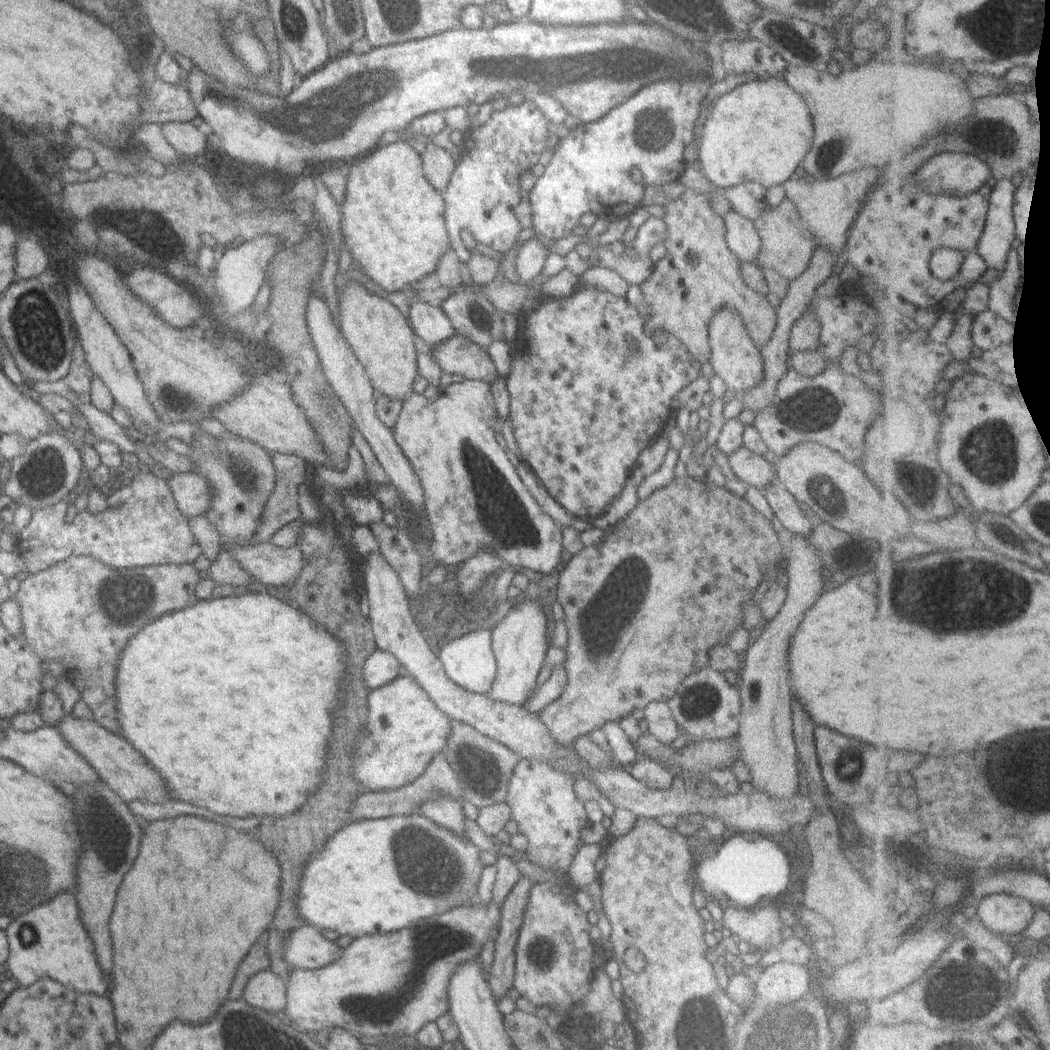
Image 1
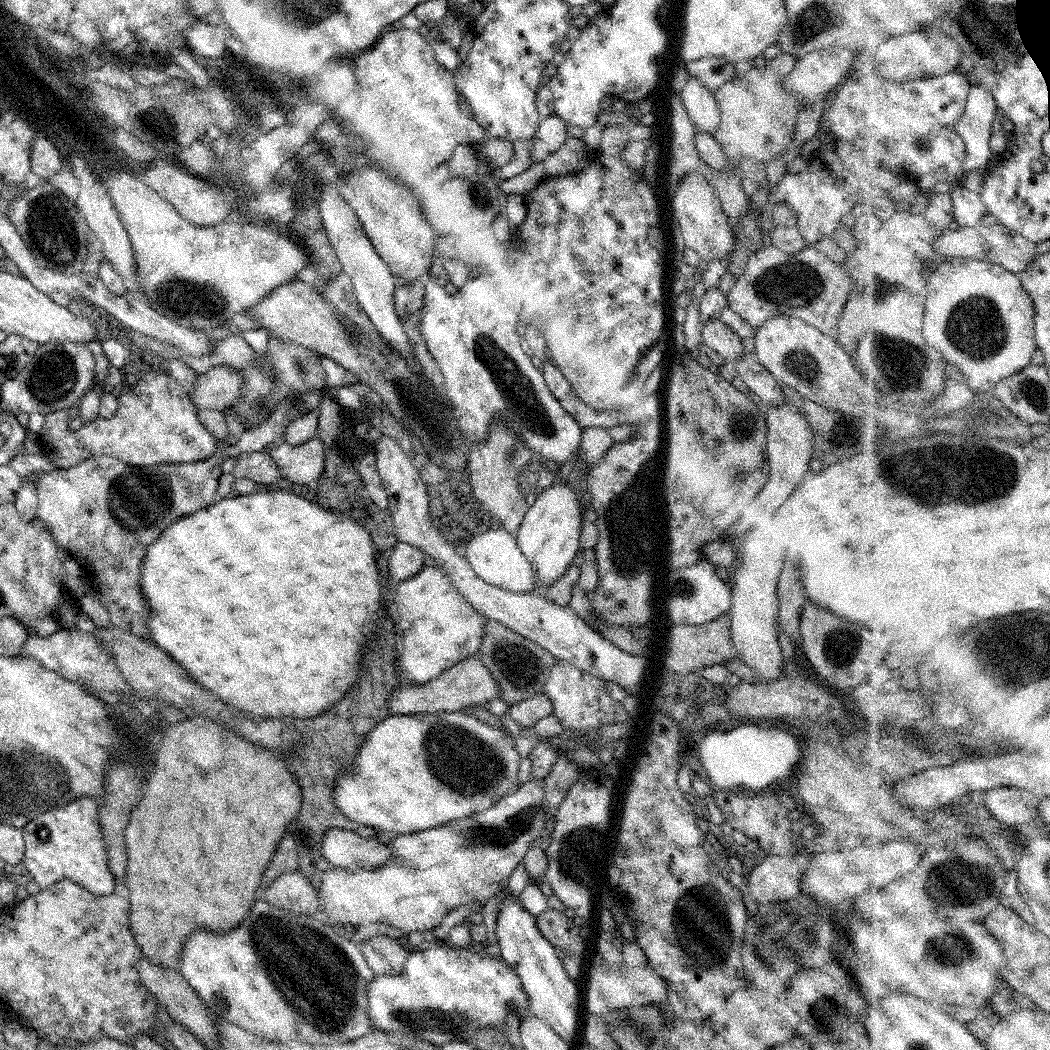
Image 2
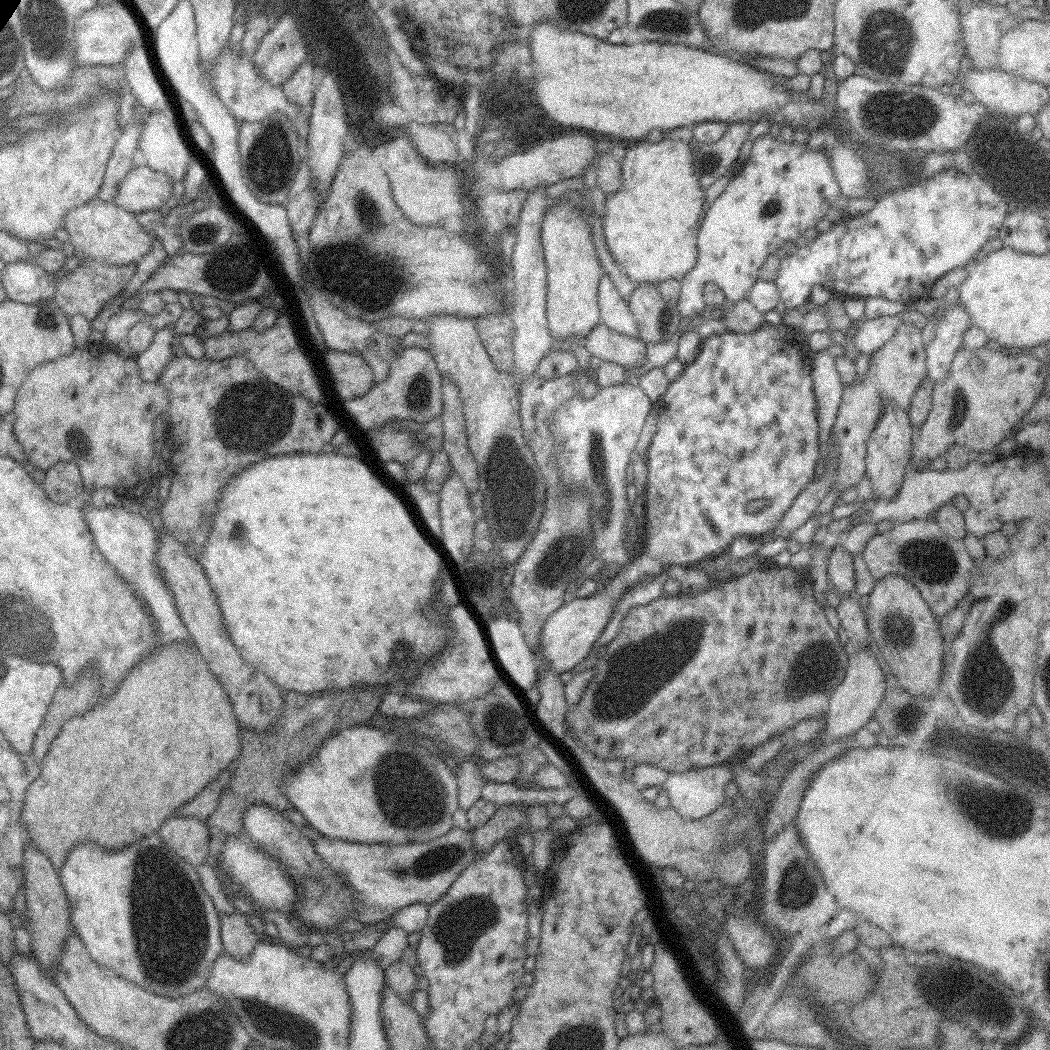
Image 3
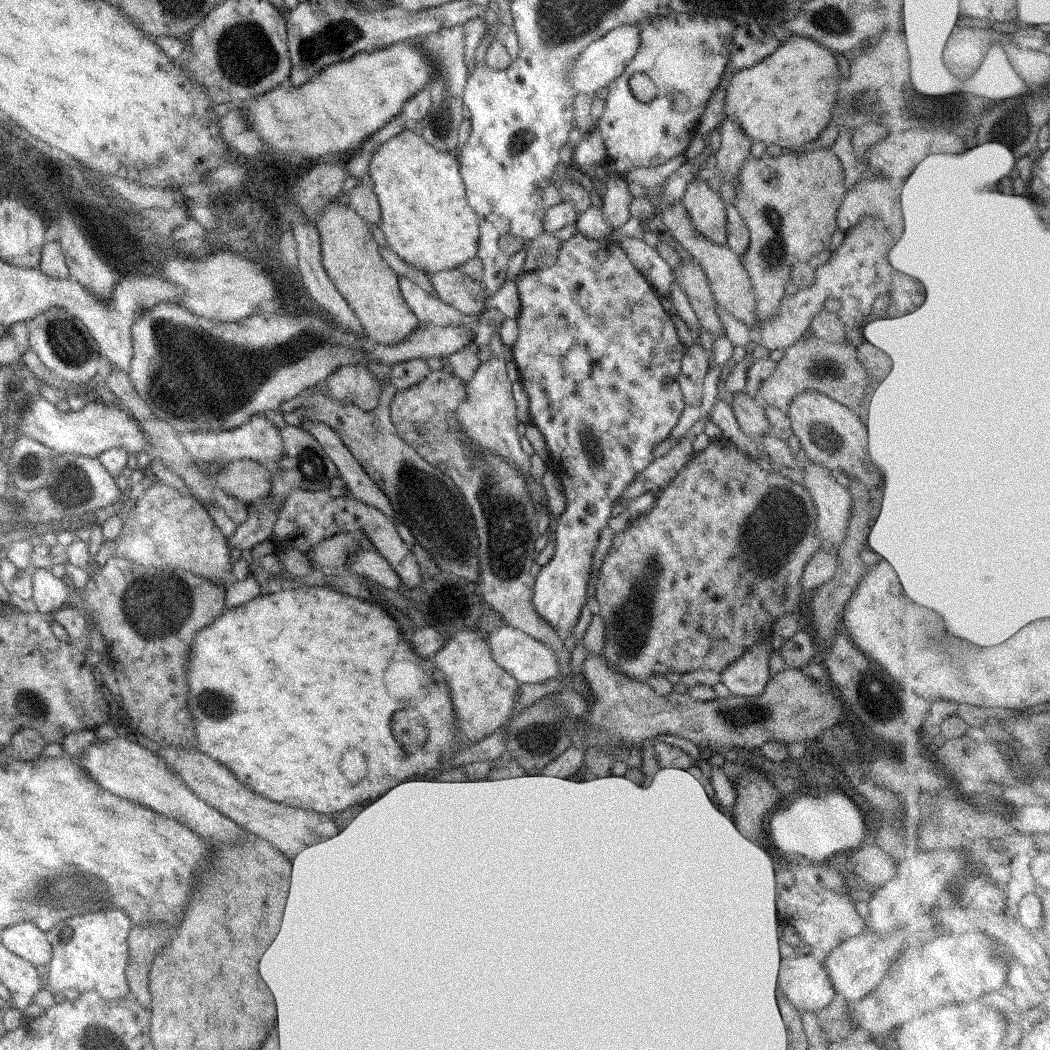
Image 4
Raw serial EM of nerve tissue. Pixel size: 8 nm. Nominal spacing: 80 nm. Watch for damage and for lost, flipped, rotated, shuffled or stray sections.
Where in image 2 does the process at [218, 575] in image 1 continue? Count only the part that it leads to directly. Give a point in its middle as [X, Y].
[258, 468]

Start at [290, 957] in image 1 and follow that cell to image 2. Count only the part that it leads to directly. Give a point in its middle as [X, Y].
[345, 850]

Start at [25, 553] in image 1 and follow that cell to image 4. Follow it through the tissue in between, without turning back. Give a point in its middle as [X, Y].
[165, 531]

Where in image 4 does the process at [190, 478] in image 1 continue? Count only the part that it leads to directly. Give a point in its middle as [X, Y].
[248, 480]

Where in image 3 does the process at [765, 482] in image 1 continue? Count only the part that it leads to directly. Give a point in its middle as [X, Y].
[840, 563]

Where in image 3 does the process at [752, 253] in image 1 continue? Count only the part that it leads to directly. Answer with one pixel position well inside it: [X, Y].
[952, 327]

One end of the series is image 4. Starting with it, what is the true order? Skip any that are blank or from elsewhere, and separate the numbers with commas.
4, 3, 2, 1

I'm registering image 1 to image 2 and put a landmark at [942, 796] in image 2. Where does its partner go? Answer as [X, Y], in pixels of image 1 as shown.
[943, 907]

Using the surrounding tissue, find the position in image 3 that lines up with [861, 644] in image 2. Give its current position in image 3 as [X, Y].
[809, 903]

